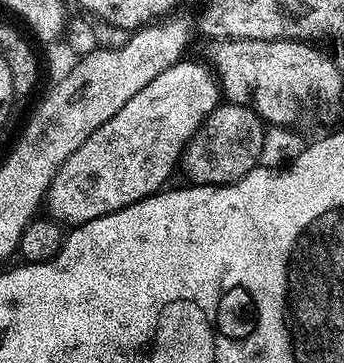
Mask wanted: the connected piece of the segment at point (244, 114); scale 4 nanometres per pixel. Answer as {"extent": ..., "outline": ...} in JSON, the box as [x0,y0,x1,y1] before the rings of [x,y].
{"extent":[183,102,267,187],"outline":[[[224,102],[205,119],[200,131],[185,147],[183,171],[190,175],[192,182],[207,187],[224,187],[237,183],[260,164],[263,141],[267,130],[260,119],[248,106]]]}

